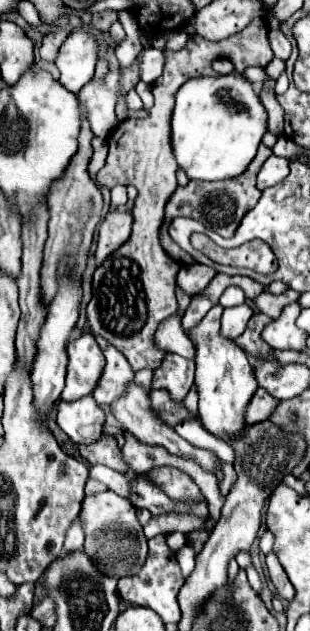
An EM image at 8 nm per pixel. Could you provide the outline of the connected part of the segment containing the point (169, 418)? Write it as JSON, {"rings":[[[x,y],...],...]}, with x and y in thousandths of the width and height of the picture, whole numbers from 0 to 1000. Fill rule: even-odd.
{"rings":[[[487,620],[481,623],[481,632],[487,632],[487,648],[494,655],[519,664],[519,667],[539,667],[545,674],[565,674],[571,667],[597,664],[597,661],[623,661],[597,642],[571,642],[565,635],[552,635],[545,623],[532,620]]]}

